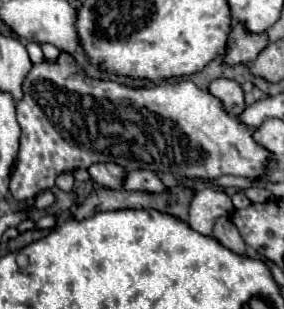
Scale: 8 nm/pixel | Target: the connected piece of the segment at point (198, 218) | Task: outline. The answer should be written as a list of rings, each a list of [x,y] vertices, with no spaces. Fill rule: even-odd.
[[[205,188],[205,190],[197,192],[191,200],[187,224],[195,232],[211,238],[215,220],[221,218],[223,214],[233,214],[231,198],[225,196],[223,192],[215,192],[213,188]]]

